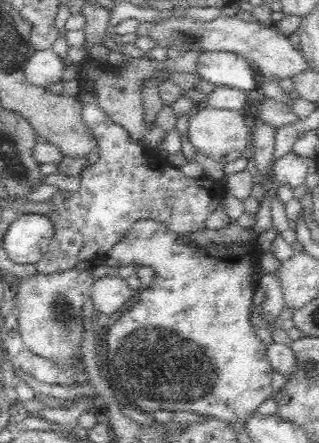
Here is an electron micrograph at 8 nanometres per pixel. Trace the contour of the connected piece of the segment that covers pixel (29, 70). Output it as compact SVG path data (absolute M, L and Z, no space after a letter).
M52 49L35 50L23 66L25 80L35 87L46 88L62 81L65 63Z

